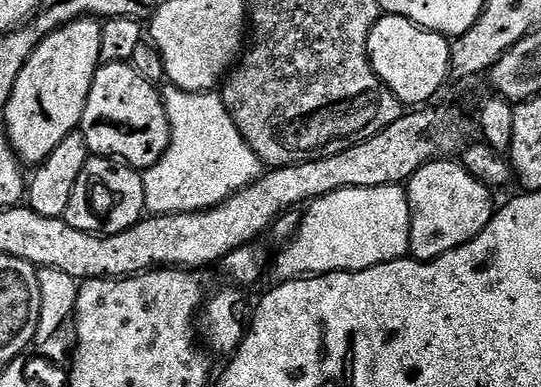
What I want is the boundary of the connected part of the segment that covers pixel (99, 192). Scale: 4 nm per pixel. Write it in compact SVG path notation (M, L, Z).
M90 156L79 179L71 193L71 203L67 205L67 211L63 220L71 227L75 227L84 233L96 233L98 237L110 237L116 233L127 231L138 221L142 220L146 212L145 207L145 179L138 170L131 165L126 165L112 157Z

